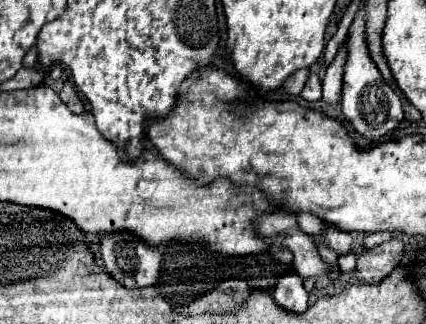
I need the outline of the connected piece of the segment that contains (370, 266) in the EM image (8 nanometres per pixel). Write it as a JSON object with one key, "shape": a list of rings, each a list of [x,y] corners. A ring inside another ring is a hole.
{"shape":[[[391,239],[371,249],[363,249],[361,253],[357,253],[357,267],[353,275],[367,285],[375,285],[383,281],[401,261],[403,247],[405,245],[401,239]]]}

